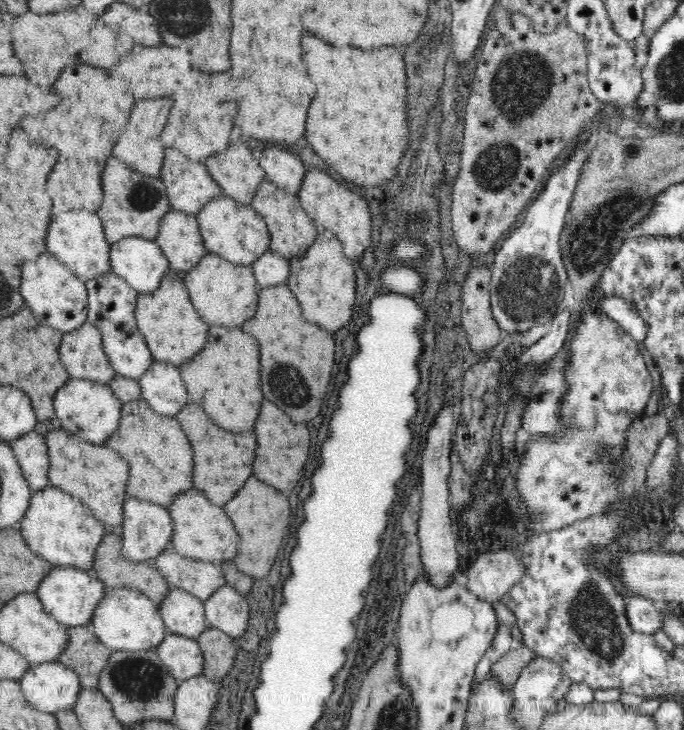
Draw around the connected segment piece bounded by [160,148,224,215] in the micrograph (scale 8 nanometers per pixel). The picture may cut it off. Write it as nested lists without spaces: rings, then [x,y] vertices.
[[[172,148],[166,150],[163,158],[160,179],[172,209],[195,215],[208,201],[224,196],[202,164],[190,162],[184,154]]]

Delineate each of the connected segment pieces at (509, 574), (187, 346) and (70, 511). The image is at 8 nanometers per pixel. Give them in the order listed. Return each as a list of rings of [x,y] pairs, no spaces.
[[[500,550],[477,556],[462,579],[474,596],[492,603],[500,600],[524,573],[525,566],[514,551]]]
[[[173,273],[164,276],[154,292],[138,294],[134,318],[156,361],[178,367],[186,364],[206,344],[207,329],[210,325],[201,319],[190,300],[186,285],[177,280]]]
[[[49,484],[31,492],[30,504],[18,527],[30,550],[55,567],[72,567],[92,571],[91,561],[102,536],[110,528],[98,520],[79,498]]]

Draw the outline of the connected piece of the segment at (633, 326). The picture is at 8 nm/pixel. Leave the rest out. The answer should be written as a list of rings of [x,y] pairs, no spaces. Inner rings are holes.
[[[604,296],[600,301],[600,309],[598,312],[601,315],[613,318],[621,328],[633,336],[636,342],[642,342],[646,340],[646,323],[642,318],[639,318],[638,313],[634,311],[634,305],[610,296]]]

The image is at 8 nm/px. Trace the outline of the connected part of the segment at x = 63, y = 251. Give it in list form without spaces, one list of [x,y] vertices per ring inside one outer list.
[[[78,210],[52,216],[52,222],[48,226],[46,246],[50,254],[66,265],[83,282],[100,273],[111,271],[110,243],[106,241],[102,221],[93,211]]]

